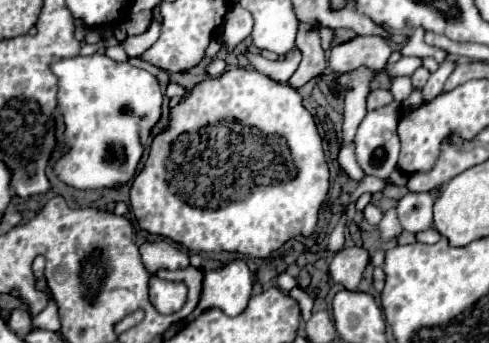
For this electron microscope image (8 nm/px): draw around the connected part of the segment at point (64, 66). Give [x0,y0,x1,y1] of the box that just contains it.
[51,54,163,190]

